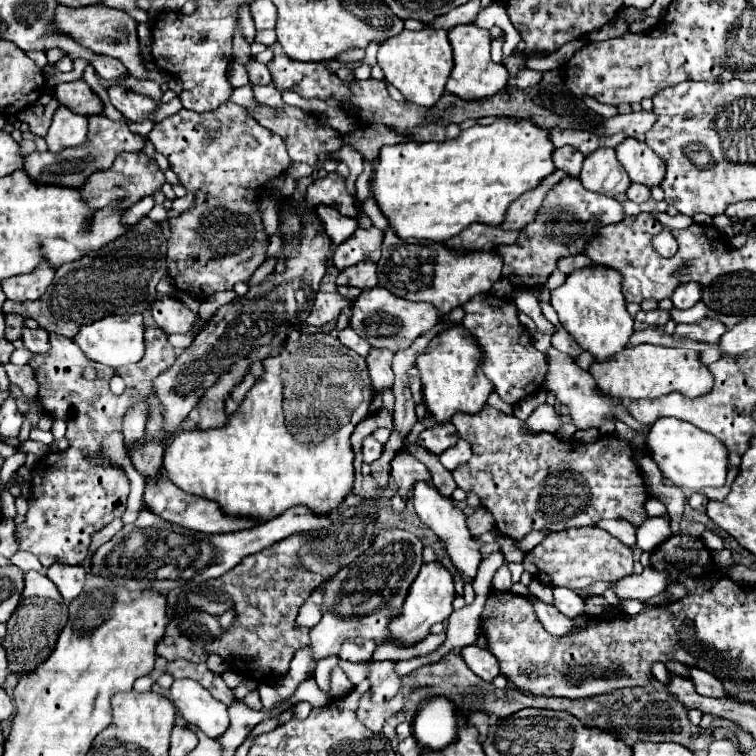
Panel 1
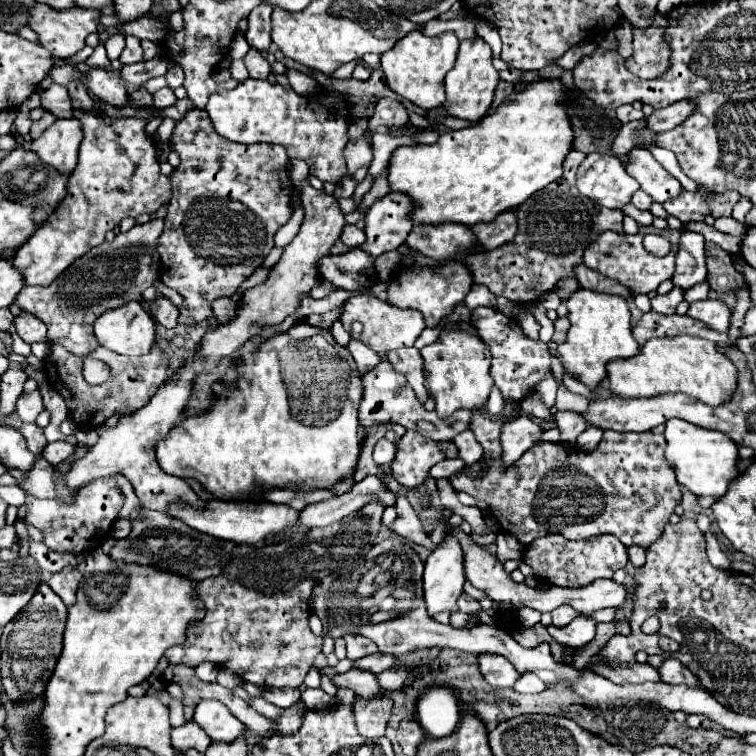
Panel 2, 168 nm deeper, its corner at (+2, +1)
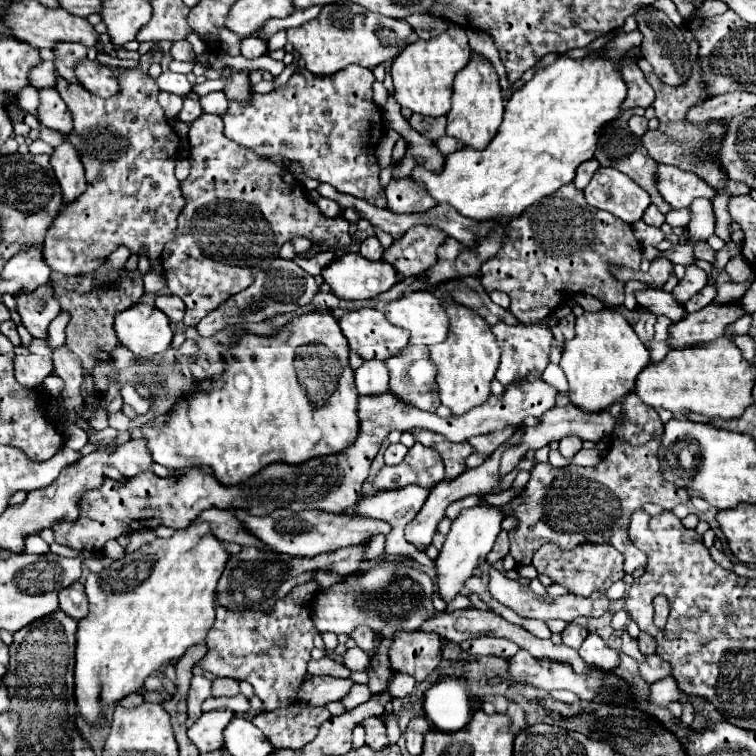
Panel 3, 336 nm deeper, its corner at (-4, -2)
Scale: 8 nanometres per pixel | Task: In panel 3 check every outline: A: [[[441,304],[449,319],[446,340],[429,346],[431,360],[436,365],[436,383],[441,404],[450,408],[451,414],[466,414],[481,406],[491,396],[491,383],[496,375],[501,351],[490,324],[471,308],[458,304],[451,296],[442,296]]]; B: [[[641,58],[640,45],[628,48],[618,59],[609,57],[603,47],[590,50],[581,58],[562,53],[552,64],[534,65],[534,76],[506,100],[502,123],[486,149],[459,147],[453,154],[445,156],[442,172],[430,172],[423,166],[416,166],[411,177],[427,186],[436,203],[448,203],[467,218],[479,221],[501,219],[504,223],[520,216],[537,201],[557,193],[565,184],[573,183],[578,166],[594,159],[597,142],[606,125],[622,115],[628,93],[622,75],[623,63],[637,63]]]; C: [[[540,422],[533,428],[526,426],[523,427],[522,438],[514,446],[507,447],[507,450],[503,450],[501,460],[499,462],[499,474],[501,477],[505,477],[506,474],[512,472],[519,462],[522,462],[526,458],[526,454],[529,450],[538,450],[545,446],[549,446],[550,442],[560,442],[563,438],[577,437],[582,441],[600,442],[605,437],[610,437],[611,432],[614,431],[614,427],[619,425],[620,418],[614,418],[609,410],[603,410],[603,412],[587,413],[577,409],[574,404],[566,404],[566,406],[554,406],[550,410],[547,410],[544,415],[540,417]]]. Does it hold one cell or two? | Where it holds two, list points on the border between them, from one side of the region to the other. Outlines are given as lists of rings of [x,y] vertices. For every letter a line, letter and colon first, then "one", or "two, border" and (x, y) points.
A: one
B: one
C: one

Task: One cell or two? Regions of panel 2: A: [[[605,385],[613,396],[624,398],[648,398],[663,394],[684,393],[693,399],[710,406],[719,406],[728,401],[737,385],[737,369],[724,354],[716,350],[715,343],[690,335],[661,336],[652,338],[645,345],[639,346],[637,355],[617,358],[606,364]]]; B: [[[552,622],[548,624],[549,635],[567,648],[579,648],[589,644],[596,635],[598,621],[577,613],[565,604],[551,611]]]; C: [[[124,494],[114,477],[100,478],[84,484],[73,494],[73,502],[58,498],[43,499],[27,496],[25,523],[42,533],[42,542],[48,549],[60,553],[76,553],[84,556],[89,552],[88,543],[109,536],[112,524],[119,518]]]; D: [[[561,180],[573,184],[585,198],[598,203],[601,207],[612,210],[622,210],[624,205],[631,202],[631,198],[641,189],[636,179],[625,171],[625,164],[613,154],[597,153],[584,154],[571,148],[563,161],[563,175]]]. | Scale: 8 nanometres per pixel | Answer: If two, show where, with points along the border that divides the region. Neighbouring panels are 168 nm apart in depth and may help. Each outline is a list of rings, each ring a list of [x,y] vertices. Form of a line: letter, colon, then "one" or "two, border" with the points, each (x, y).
A: one
B: two, border (579, 614), (564, 626), (551, 624)
C: one
D: two, border (586, 154), (577, 167), (574, 184)

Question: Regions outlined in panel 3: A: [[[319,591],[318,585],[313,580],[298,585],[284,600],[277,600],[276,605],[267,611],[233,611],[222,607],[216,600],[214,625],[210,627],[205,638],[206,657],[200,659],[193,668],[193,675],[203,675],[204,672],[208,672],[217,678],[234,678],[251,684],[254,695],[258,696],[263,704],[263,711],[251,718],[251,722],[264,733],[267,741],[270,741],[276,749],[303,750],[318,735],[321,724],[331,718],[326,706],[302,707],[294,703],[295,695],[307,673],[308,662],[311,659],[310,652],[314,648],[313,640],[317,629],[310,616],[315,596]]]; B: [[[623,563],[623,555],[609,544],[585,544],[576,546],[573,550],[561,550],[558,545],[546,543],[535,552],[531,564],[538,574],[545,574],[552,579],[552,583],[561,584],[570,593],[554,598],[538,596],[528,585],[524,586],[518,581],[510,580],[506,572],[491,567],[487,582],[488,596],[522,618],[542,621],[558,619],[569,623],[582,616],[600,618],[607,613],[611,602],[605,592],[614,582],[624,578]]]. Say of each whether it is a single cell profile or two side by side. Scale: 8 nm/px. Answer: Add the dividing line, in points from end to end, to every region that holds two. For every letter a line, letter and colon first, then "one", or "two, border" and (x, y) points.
A: two, border (293, 703), (278, 707), (263, 711)
B: two, border (570, 593), (575, 593), (578, 596), (588, 596), (593, 592), (604, 593)

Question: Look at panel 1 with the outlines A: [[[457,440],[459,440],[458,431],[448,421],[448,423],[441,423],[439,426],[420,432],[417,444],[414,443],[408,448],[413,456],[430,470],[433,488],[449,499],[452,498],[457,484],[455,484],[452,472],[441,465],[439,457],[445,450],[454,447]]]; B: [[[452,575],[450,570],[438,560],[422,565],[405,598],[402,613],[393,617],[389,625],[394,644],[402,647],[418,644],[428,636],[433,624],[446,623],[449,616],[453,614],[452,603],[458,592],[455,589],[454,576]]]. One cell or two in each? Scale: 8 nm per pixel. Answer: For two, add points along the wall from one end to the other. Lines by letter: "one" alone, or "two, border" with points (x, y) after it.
A: two, border (416, 444), (428, 451), (439, 456)
B: one

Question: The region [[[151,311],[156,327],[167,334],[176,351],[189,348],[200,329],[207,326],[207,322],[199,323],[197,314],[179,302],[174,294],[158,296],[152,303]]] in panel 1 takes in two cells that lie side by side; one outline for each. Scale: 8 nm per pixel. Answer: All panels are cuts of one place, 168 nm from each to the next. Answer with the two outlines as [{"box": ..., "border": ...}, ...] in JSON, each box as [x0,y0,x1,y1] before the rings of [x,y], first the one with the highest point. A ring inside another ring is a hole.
[{"box":[152,295,207,334],"border":[[[161,295],[152,303],[152,317],[165,334],[186,334],[193,328],[203,329],[207,322],[199,323],[198,316],[191,312],[173,295]]]},{"box":[167,328,200,351],"border":[[[193,328],[190,332],[186,332],[186,334],[170,334],[167,335],[168,341],[172,344],[173,348],[176,351],[180,351],[186,348],[189,348],[192,343],[194,343],[194,339],[198,335],[200,328]]]}]

